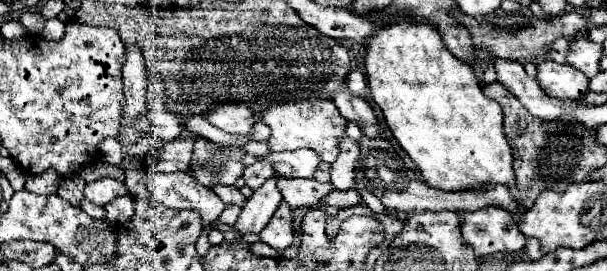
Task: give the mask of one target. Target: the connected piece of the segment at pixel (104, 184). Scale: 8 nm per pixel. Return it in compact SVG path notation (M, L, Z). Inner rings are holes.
M97 179L93 183L87 183L85 187L85 197L91 199L97 205L107 205L109 201L113 201L115 197L123 197L123 195L131 195L129 189L125 187L125 183L117 181L117 179Z

